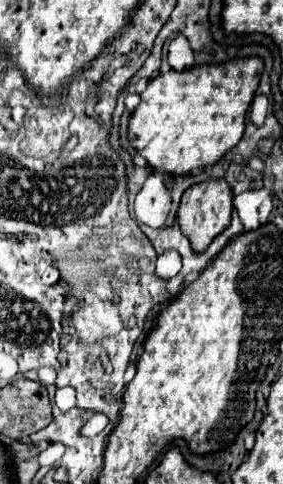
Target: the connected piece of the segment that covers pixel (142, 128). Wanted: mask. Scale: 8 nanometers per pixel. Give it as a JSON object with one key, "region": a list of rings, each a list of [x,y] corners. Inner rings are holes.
{"region":[[[244,58],[244,60],[230,60],[226,64],[194,66],[184,72],[170,70],[166,74],[160,74],[158,78],[148,82],[148,88],[140,96],[138,108],[130,116],[128,124],[130,146],[142,154],[150,170],[168,176],[186,176],[216,164],[230,148],[234,148],[240,142],[244,134],[246,112],[256,96],[262,70],[264,62],[260,58]]]}

